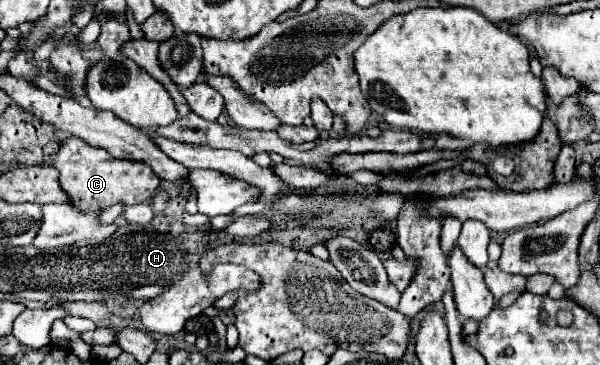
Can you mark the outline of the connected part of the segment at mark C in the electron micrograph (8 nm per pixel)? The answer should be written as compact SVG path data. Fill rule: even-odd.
M78 137L62 141L58 153L54 153L54 167L60 171L60 185L80 211L104 211L114 203L140 205L146 203L158 189L160 179L146 163L124 161L110 157L104 149L90 147Z

